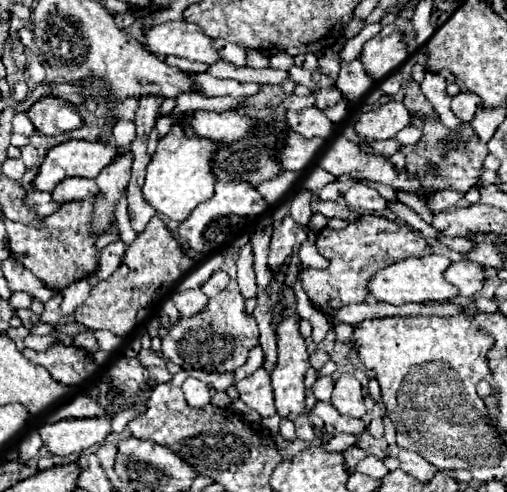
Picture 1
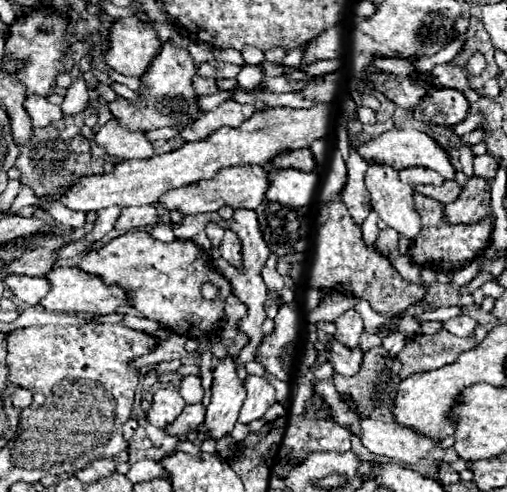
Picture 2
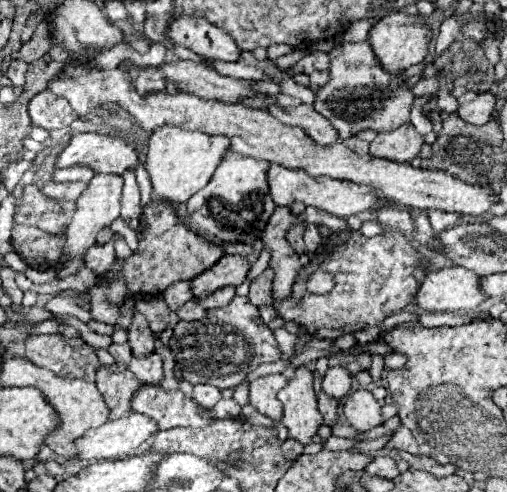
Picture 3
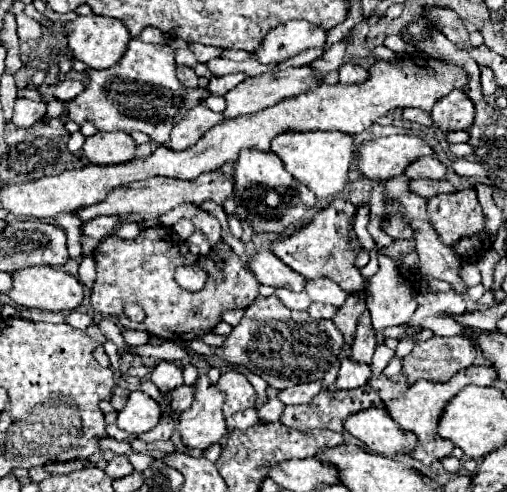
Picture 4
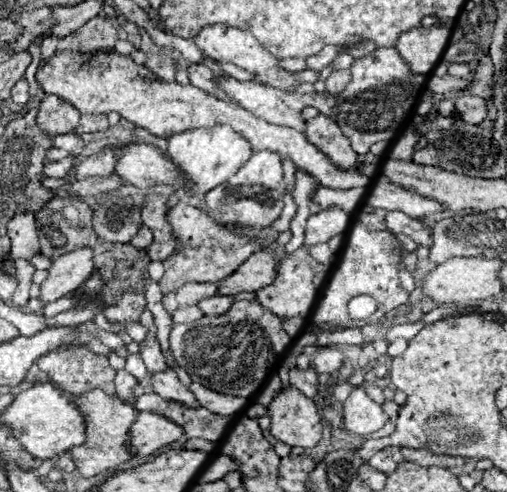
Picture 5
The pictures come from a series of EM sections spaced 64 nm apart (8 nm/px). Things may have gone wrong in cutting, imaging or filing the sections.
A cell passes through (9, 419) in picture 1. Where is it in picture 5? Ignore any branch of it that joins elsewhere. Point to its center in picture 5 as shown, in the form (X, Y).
(46, 422)

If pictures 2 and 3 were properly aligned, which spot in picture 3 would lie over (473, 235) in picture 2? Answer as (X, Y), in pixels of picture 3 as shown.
(21, 237)

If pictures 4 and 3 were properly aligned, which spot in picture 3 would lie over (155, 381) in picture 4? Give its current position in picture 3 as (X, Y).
(351, 381)

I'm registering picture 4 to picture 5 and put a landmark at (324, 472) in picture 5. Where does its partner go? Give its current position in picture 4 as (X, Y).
(173, 478)

